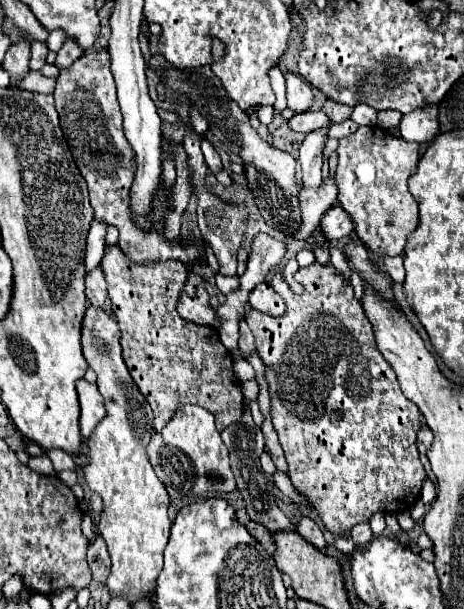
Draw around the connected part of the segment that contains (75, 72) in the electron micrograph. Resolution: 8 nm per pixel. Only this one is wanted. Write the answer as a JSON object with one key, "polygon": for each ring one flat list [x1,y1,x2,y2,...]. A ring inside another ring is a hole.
{"polygon":[[107,49,85,53,71,67,61,69,53,95,57,113,61,117,63,135,67,137,73,159,89,185,89,197,91,207,95,209,95,217,119,229,119,247,123,249,123,253,127,253,127,257,131,257,133,261,197,261,197,247,169,243,159,233,151,233,151,237,147,237,147,233,139,233,139,229,131,225,131,217,127,217,127,189,131,189,131,181,135,175,135,153,123,133,123,115,115,97,117,85,113,81,113,73,109,71]]}

